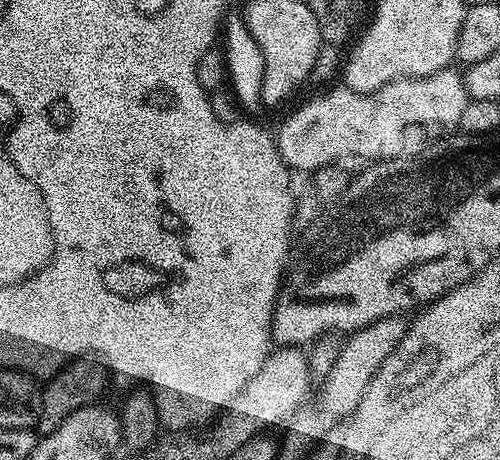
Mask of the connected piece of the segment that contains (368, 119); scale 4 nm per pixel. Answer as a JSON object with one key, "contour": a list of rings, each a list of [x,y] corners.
{"contour":[[[449,67],[421,78],[394,80],[376,92],[354,92],[349,87],[338,86],[301,105],[280,126],[277,143],[281,158],[288,169],[312,174],[319,168],[343,162],[346,156],[367,160],[363,162],[415,156],[459,128],[469,97],[463,72],[455,71]]]}

